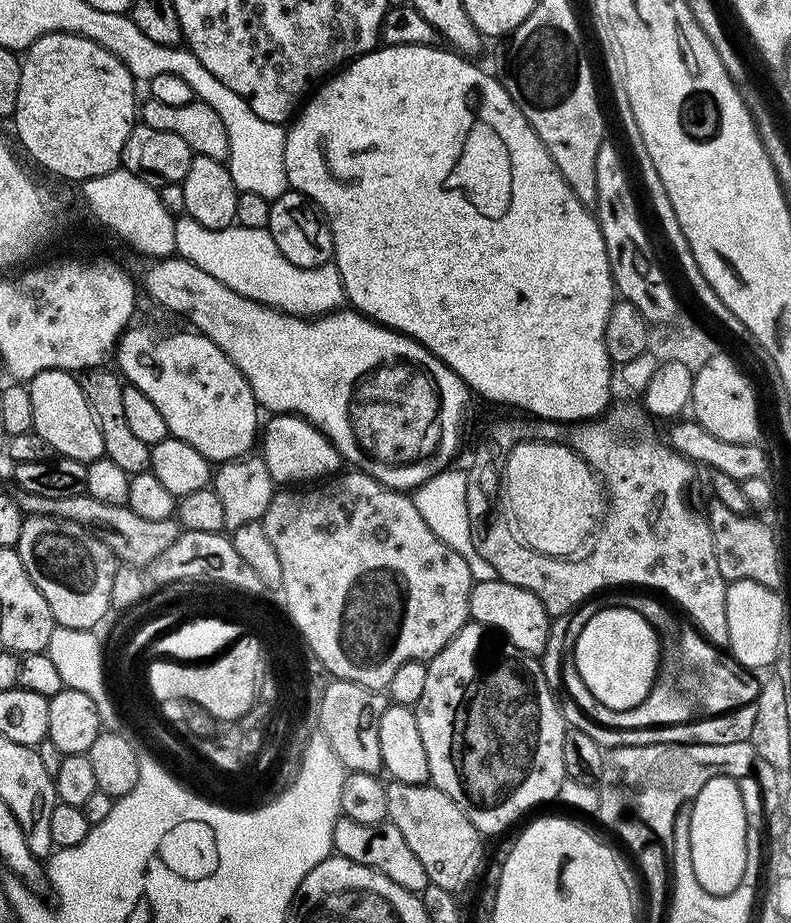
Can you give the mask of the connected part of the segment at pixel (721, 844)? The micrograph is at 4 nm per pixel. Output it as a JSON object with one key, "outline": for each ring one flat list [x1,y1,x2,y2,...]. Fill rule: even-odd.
{"outline":[[725,774,710,778,698,790,698,794,690,802,688,812,688,853,692,859,694,878,706,890,715,896,730,894,742,882,742,874,746,870,747,828,750,809,744,805,745,793,741,792,739,783]]}

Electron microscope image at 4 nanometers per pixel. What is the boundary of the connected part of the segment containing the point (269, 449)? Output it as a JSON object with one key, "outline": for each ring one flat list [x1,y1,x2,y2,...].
{"outline":[[276,414,271,419,262,428,262,455,277,485,304,486,309,482,323,481,341,471,339,450,310,421,295,414]]}

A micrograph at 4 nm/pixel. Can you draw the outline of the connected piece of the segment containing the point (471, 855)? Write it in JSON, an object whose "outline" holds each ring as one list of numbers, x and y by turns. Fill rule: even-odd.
{"outline":[[392,780,386,790,386,810,390,823,402,830,402,838,406,838,410,850,422,861,429,884,456,894,479,874,484,860,482,834,442,790,432,787,431,783,407,784]]}

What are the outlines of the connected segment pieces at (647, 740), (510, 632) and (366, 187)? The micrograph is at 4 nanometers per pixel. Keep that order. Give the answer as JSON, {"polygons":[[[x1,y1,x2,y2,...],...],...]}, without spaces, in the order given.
{"polygons":[[[564,686,554,688,552,696,554,706,558,706,558,710,568,728,582,730,582,734,590,734,594,738,594,742,598,742,601,746,607,746,609,749,624,746,654,746,656,743,698,743,709,746,733,745,738,742,746,743,751,741,752,731,754,730,755,703,740,705,726,712,704,714,699,718,678,722,677,724,658,725,656,727,637,726,617,730,605,728,603,724,598,724,585,716,584,711,568,697,568,691]],[[476,580,470,590,469,617,475,623,485,624,487,628,495,628,504,639,510,641,518,650,527,656,539,657,546,646,548,611,530,594,530,590,522,590,522,586,510,586,510,582,501,580]],[[424,44,377,47,374,52,357,56,355,60,339,69,331,78,325,79,309,95,306,103,301,107,298,115,291,121,290,127,287,129,284,138,284,157,286,158,286,174,288,175,289,185,302,195,309,196,312,203,320,209,327,219,328,228,332,231,332,241,334,242,334,250,332,251,334,263,337,270,342,274,347,303,361,316,366,316,369,320,376,321,377,324,383,324,386,328,393,328,395,332,401,332,403,336,410,336,422,346,426,346,439,360,446,362,446,366,450,366,450,370,454,370,454,374,458,374,458,378,462,378,462,382,468,389,475,395,477,392,484,400,493,400,496,404,513,404,514,407,521,408,524,411,521,413,527,414,529,417,555,420,566,424,575,424,582,420,595,420,597,416,603,416,608,411,614,400,614,397,612,397,614,365,612,359,606,354,606,338,604,335,608,329,608,319,610,318,612,306,618,299,618,293,616,284,612,281,612,267,610,266,610,258,606,254,606,242,602,238,600,221,590,211,589,205,583,204,574,194,574,190,570,190,566,178,562,178,558,166,554,166,554,158,550,158,542,138,538,138,538,134,534,134,530,122,524,117,522,110,518,110,518,106,512,101,510,94,497,77,495,80,490,73,483,72,476,65,476,62,444,46]]]}

